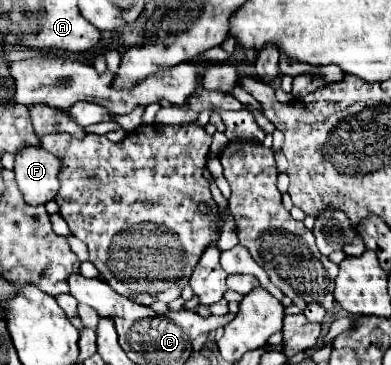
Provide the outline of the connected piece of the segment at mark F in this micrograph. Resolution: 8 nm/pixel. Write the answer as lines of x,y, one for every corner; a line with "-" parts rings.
26,147
16,153
16,183
30,205
44,205
58,195
62,161
44,147

